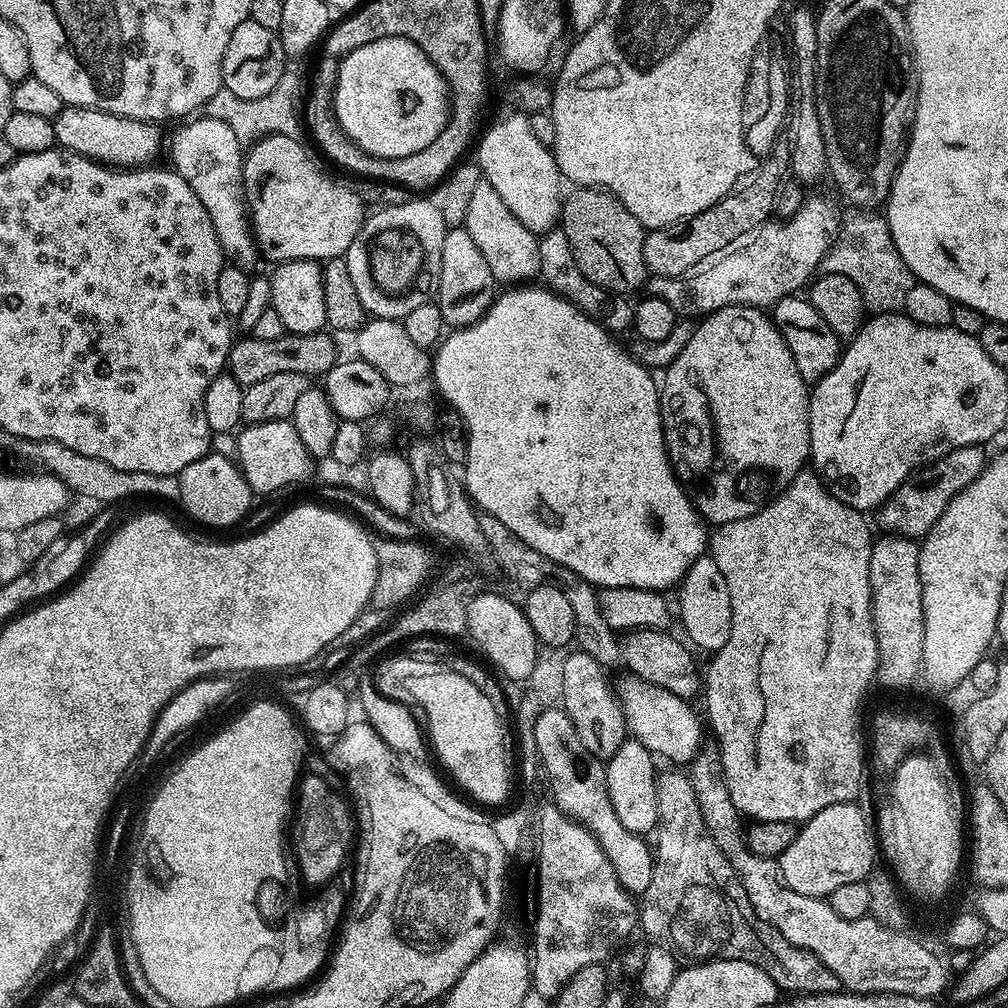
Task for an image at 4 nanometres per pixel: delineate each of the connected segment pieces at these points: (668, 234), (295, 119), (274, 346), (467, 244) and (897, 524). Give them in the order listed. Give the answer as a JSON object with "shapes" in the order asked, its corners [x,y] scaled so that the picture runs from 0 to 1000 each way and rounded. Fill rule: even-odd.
{"shapes":[[[[771,142],[768,150],[755,163],[758,164],[743,187],[735,186],[729,192],[720,193],[712,201],[702,203],[700,208],[688,214],[674,228],[646,227],[639,236],[644,271],[647,274],[682,274],[711,252],[729,247],[735,240],[741,239],[747,230],[762,221],[768,210],[768,192],[772,192],[774,180],[779,178],[784,167],[781,142]]],[[[284,69],[280,77],[276,77],[276,85],[268,89],[268,93],[260,93],[260,97],[236,97],[236,93],[228,93],[228,89],[219,85],[216,93],[208,97],[201,105],[201,114],[216,117],[216,121],[224,121],[228,129],[232,129],[232,137],[240,145],[249,145],[261,135],[283,135],[298,139],[303,134],[302,101],[304,96],[304,79],[290,69]]],[[[324,328],[299,333],[284,331],[268,339],[249,335],[235,336],[226,352],[225,372],[232,374],[243,385],[252,383],[252,379],[260,379],[260,375],[269,375],[272,371],[300,371],[307,375],[320,374],[335,360],[333,341],[325,332]]],[[[448,224],[441,229],[438,240],[438,276],[435,301],[441,322],[449,326],[460,325],[480,313],[494,293],[494,279],[486,272],[482,255],[459,224]]],[[[963,440],[957,444],[946,446],[938,450],[934,456],[920,465],[918,476],[908,480],[908,475],[903,474],[871,505],[873,520],[882,529],[902,534],[916,534],[921,527],[929,521],[931,514],[942,502],[942,498],[951,488],[958,486],[960,482],[975,469],[978,463],[975,443]]]]}

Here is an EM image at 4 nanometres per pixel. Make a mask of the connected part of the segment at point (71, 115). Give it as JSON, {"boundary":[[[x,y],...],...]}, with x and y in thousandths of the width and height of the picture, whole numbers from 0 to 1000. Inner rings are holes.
{"boundary":[[[68,103],[52,119],[56,143],[78,155],[88,155],[108,165],[143,165],[155,155],[159,147],[159,131],[154,122],[133,117],[121,117],[117,113],[105,113],[101,109],[82,107]]]}

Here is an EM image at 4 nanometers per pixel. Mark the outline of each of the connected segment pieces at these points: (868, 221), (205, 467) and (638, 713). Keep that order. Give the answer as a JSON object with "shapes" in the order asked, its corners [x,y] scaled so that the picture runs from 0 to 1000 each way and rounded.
{"shapes":[[[[845,204],[840,208],[842,209],[841,214],[839,210],[833,223],[833,229],[829,231],[829,236],[825,239],[824,248],[815,256],[813,269],[816,272],[835,272],[839,276],[843,276],[843,280],[847,280],[847,284],[851,284],[851,288],[855,292],[855,300],[862,311],[893,310],[899,300],[899,292],[903,292],[903,288],[911,279],[899,264],[899,260],[895,260],[895,252],[891,252],[891,248],[887,244],[887,236],[883,232],[880,217],[874,211],[872,214],[869,208],[862,208],[857,204]]],[[[207,450],[196,454],[196,458],[188,458],[177,469],[180,482],[178,499],[198,520],[207,520],[210,524],[226,524],[234,520],[250,504],[252,489],[238,468],[237,459],[233,455],[225,456],[222,452]]],[[[626,669],[621,673],[613,679],[613,689],[624,727],[635,734],[637,740],[644,742],[648,751],[660,750],[667,760],[686,759],[695,749],[694,737],[698,734],[698,726],[700,730],[695,707],[693,710],[684,695],[673,692],[673,688],[665,688],[665,685],[657,685],[657,681],[649,681]]]]}

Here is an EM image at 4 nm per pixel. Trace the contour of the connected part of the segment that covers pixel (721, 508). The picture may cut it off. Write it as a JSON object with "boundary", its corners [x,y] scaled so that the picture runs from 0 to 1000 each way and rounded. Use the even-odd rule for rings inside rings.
{"boundary":[[[720,304],[697,314],[677,351],[669,355],[664,365],[658,366],[654,387],[663,457],[680,481],[687,480],[687,500],[694,515],[703,521],[732,518],[752,510],[779,488],[787,474],[803,459],[804,385],[796,371],[792,371],[792,363],[788,363],[784,343],[780,343],[769,321],[753,306]]]}

